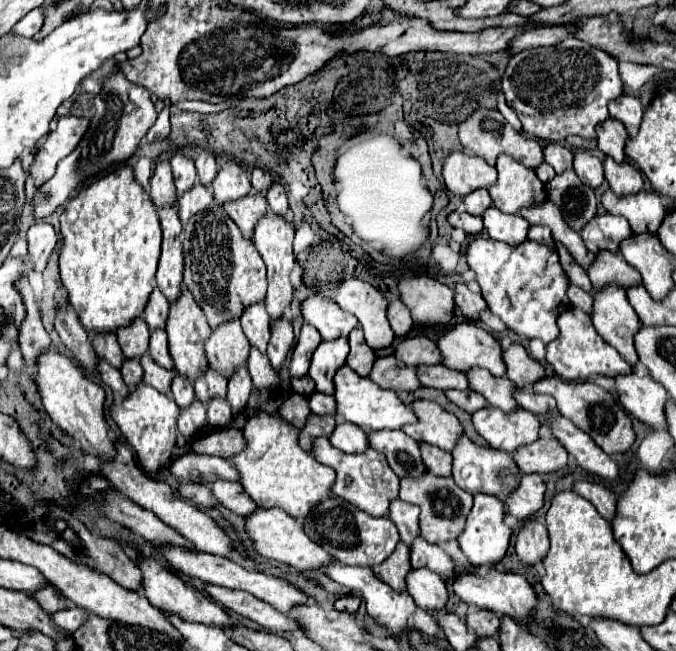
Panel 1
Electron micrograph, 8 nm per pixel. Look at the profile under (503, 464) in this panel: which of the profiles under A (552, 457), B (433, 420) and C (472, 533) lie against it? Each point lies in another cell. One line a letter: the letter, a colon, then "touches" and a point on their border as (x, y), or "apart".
A: touches (517, 465)
B: touches (457, 443)
C: touches (490, 494)

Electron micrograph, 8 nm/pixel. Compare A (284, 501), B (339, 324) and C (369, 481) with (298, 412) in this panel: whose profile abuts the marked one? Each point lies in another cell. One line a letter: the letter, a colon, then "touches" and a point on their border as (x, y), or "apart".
A: touches (289, 423)
B: apart
C: apart

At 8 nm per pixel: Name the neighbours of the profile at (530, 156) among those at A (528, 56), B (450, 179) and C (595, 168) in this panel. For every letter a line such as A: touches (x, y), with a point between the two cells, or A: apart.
A: touches (533, 137)
B: touches (478, 156)
C: apart

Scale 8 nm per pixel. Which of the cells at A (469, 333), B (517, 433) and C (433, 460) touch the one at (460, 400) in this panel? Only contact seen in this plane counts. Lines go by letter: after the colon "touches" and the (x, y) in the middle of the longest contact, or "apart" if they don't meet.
A: apart
B: touches (479, 410)
C: apart

